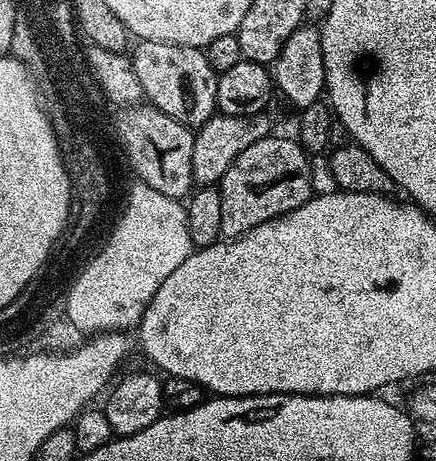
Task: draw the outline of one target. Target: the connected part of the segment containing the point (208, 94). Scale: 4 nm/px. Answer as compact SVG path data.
M145 40L137 43L132 61L138 89L144 95L149 105L155 106L160 112L167 113L173 120L180 121L191 128L203 126L206 121L213 118L216 113L218 101L216 100L216 88L218 87L218 75L208 64L205 53L197 46L177 46L167 42L148 42Z

